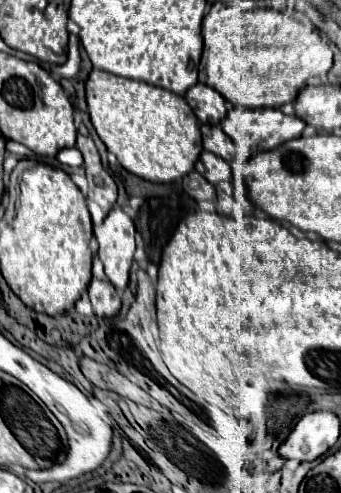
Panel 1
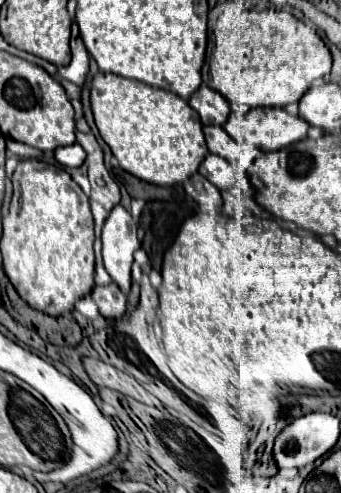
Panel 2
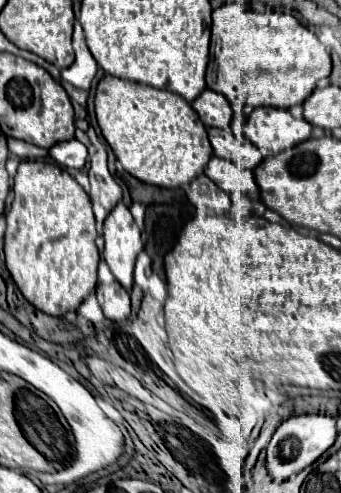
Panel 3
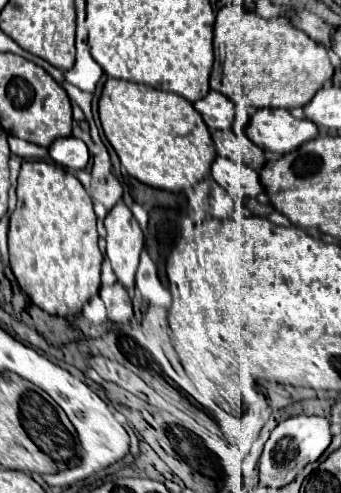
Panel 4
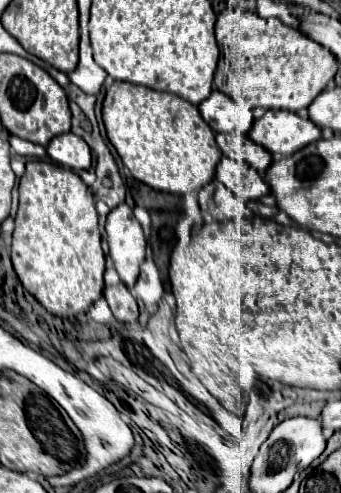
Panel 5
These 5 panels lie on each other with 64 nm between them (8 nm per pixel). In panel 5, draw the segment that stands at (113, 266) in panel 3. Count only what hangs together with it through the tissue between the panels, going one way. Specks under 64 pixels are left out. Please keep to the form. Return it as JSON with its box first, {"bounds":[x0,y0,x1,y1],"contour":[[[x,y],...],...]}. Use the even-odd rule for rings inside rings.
{"bounds":[106,204,146,290],"contour":[[[120,204],[108,214],[106,240],[122,282],[132,290],[146,256],[146,236],[128,204]]]}

